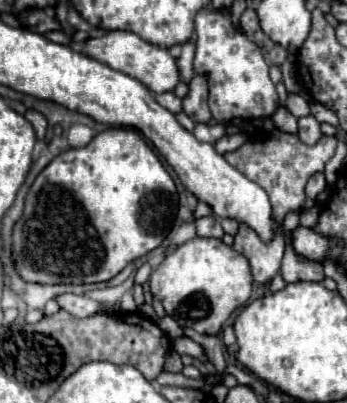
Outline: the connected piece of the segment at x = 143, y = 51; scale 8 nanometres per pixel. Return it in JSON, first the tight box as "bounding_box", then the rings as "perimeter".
{"bounding_box":[82,31,180,93],"perimeter":[[[110,31],[104,37],[92,37],[82,45],[82,53],[140,79],[152,93],[172,91],[180,79],[176,59],[170,57],[170,53],[166,49],[144,41],[142,37],[138,37],[132,31]]]}

